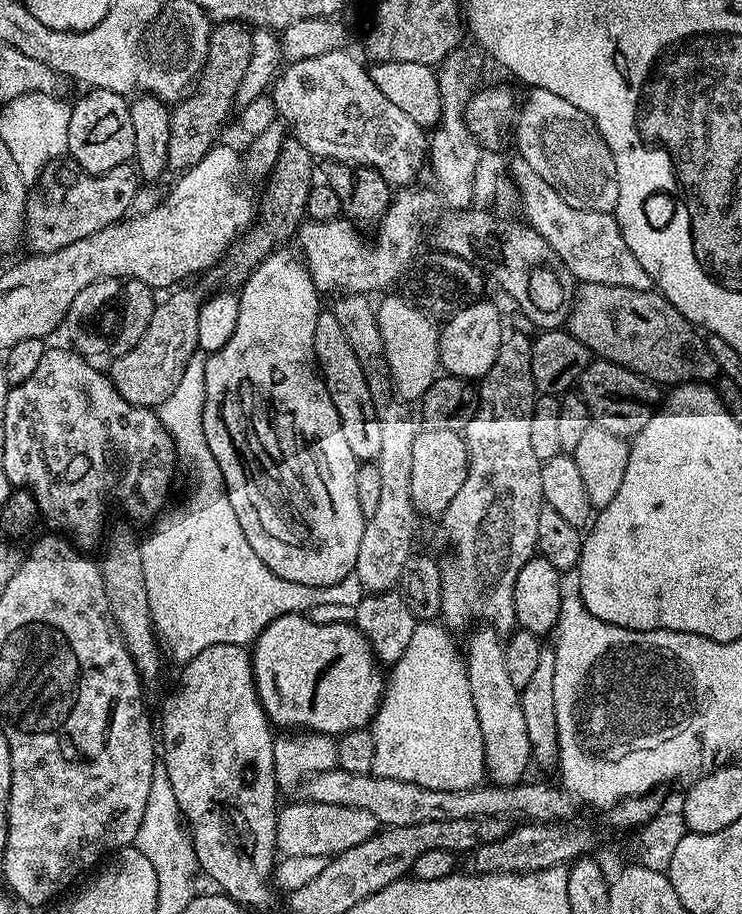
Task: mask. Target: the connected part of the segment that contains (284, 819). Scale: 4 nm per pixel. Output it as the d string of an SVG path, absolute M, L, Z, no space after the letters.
M299 802L279 809L276 818L276 847L281 857L298 854L318 854L333 857L350 850L378 831L374 814L354 806L332 806L322 802Z

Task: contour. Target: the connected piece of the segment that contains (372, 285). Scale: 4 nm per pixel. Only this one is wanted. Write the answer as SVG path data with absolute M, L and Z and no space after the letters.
M408 190L395 193L392 205L386 210L384 219L379 221L376 241L371 244L360 237L355 223L347 218L330 221L314 220L301 223L298 229L299 251L308 266L308 273L317 292L321 294L383 293L408 267L420 252L420 239L426 236L426 228L420 225L416 213L416 200Z

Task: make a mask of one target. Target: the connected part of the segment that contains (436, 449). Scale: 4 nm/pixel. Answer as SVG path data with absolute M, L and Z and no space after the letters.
M428 428L417 431L414 438L414 467L410 473L410 494L417 513L439 517L462 490L468 473L468 447L463 435L454 430Z

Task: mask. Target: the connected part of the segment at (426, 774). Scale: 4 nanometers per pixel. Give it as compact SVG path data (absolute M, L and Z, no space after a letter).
M440 622L417 623L410 637L406 654L391 665L390 677L384 690L384 699L370 725L374 738L372 772L382 778L411 780L430 790L470 790L485 783L484 742L482 730L474 710L474 698L468 681L465 657L456 649L449 629Z

